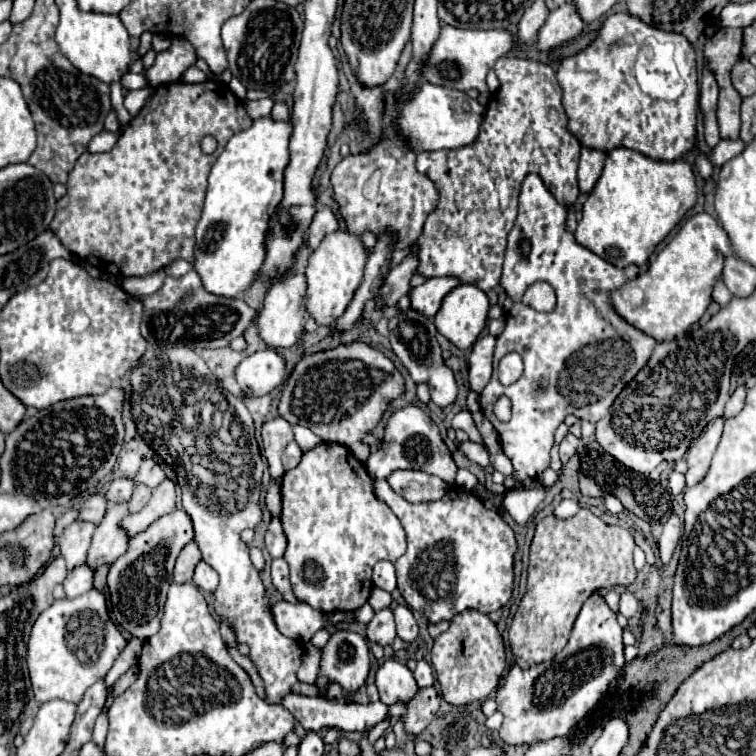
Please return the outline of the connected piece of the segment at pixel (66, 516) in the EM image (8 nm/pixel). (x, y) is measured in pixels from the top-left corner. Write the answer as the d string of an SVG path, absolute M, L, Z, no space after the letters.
M68 509L68 511L64 511L64 513L62 513L62 517L60 517L60 519L58 519L58 523L56 523L54 537L58 537L66 525L70 525L72 521L76 521L76 517L78 517L78 509Z

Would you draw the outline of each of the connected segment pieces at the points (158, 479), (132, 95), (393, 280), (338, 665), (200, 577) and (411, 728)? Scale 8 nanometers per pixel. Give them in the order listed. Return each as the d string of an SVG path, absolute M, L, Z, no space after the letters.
M146 457L146 459L142 461L142 467L140 467L138 475L134 477L136 483L144 483L144 485L148 485L150 489L158 487L164 479L166 479L166 475L164 475L162 463L160 463L160 459L156 459L156 457Z
M152 87L146 89L138 89L138 91L128 91L124 97L124 107L128 109L128 113L134 117L146 103L146 99L150 99L152 95Z
M418 245L410 249L410 253L398 263L394 269L390 269L384 285L378 289L376 299L380 305L394 305L400 301L404 293L410 291L410 279L418 269Z
M336 631L322 649L322 663L318 675L320 697L324 697L328 681L338 681L350 695L364 685L370 671L368 643L354 631Z
M200 561L200 563L196 565L196 573L194 573L194 579L192 579L192 581L194 581L194 585L196 585L198 589L212 593L212 591L216 589L216 585L218 585L218 573L216 573L208 563Z
M424 687L420 689L410 701L408 701L408 713L404 717L404 731L406 733L422 733L430 721L434 719L438 707L440 707L442 695L436 687Z

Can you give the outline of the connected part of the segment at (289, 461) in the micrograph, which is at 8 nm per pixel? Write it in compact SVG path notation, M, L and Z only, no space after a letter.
M296 441L288 443L284 455L282 455L282 463L284 463L284 469L294 469L298 463L300 463L300 457L302 457L302 449L298 447Z

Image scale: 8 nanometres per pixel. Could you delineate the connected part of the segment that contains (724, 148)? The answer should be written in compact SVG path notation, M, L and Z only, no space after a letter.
M720 139L718 145L712 149L710 161L716 167L722 167L726 161L730 161L734 155L744 151L744 143L740 139Z

